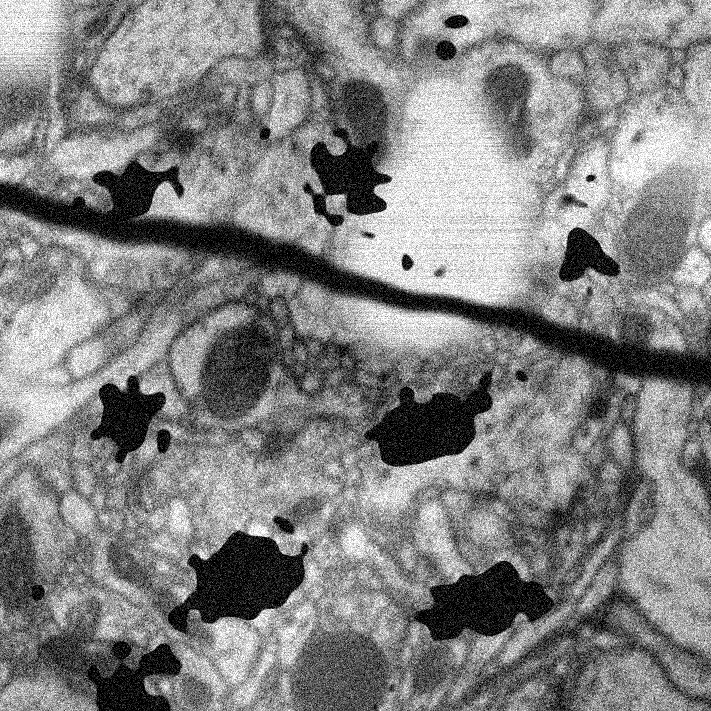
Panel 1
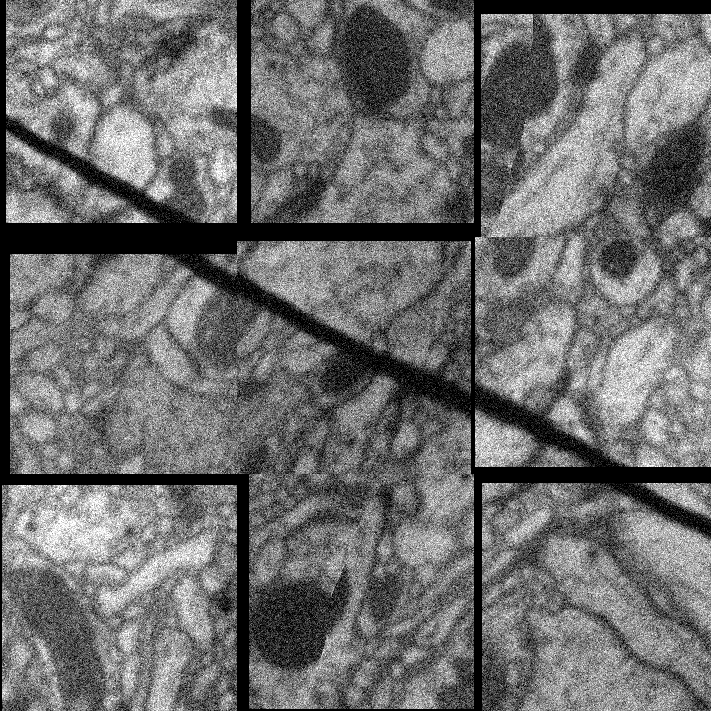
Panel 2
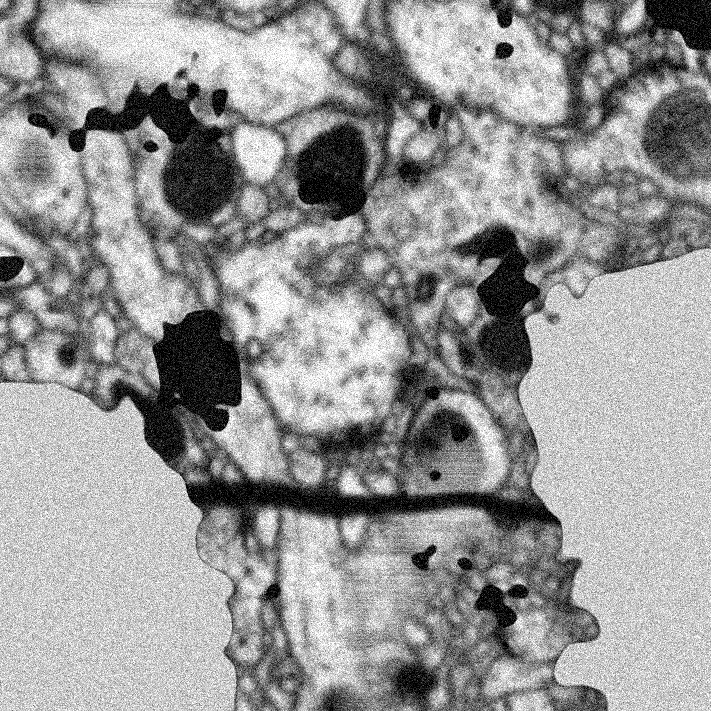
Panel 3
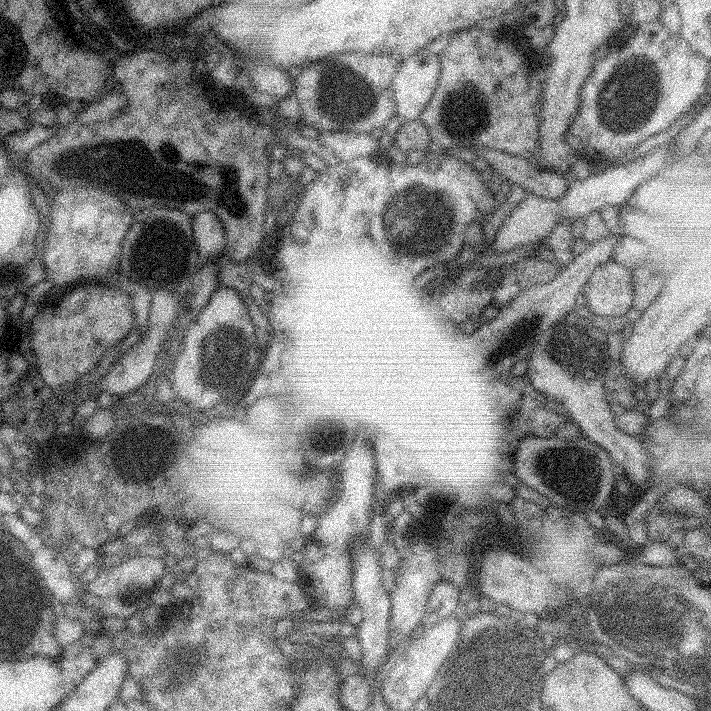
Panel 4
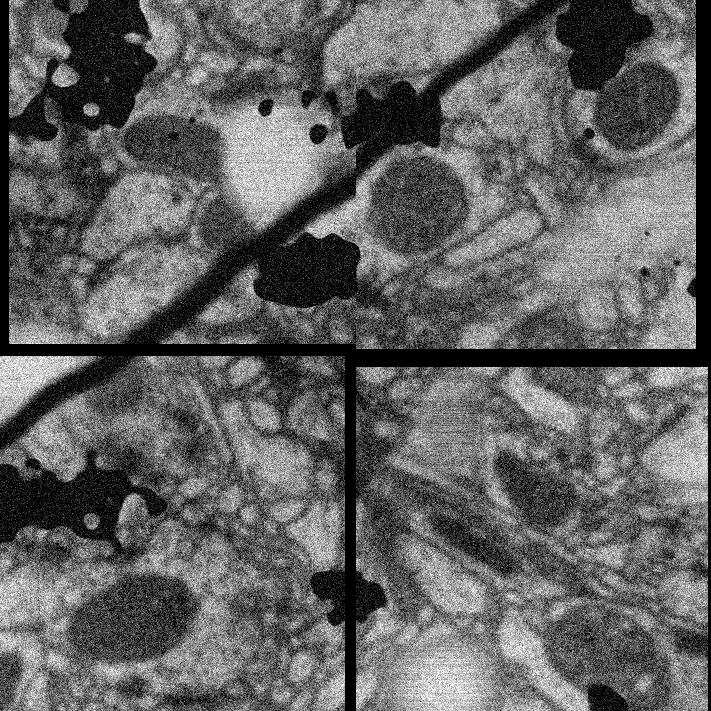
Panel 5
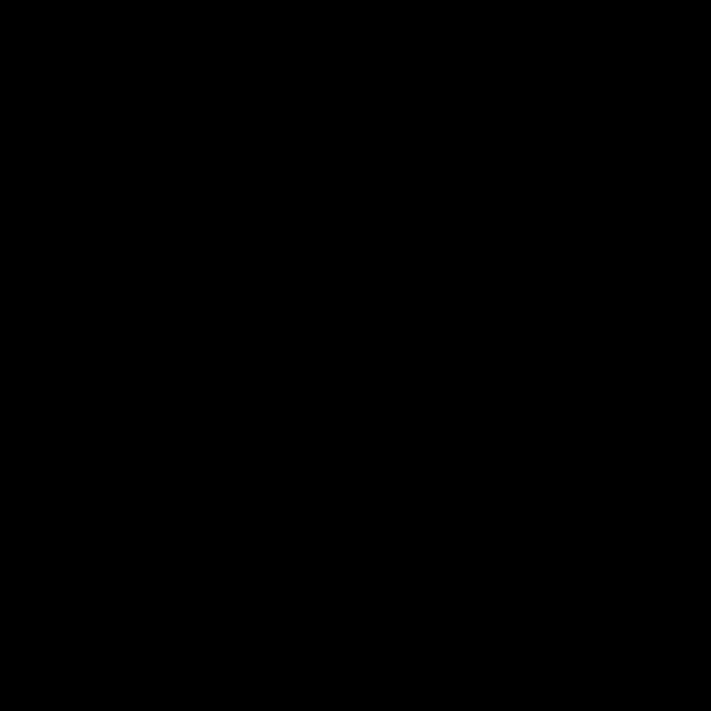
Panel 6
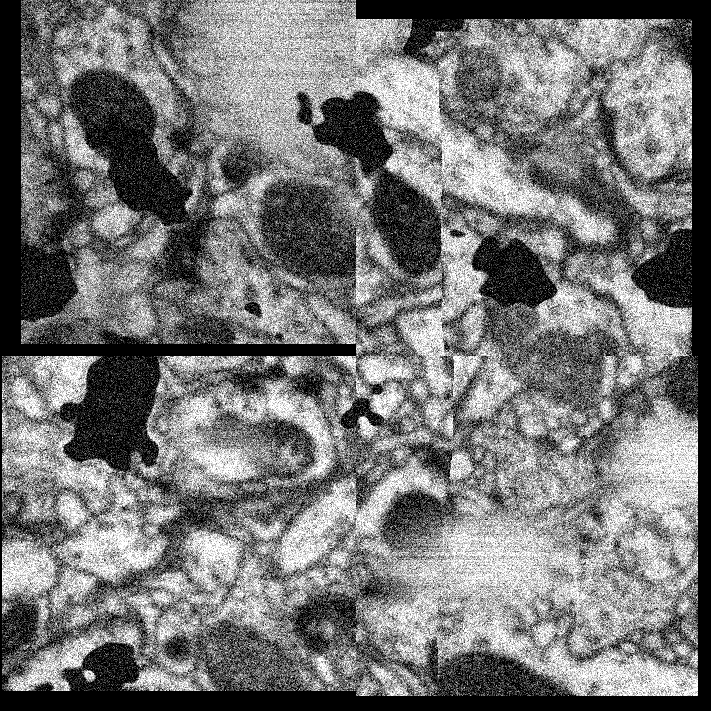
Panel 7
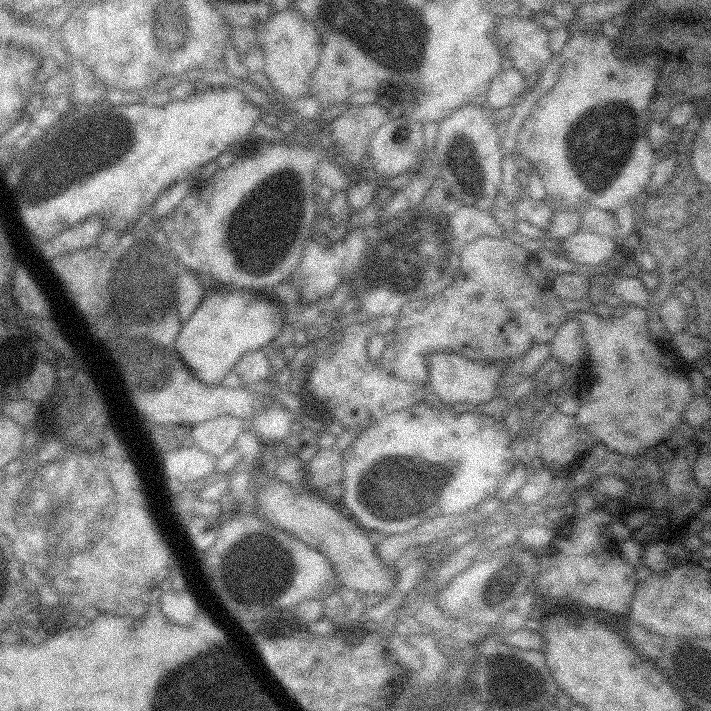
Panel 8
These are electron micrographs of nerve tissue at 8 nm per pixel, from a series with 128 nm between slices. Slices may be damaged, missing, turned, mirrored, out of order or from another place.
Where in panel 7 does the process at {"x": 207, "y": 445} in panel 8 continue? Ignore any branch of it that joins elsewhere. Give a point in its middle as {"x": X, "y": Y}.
{"x": 441, "y": 383}

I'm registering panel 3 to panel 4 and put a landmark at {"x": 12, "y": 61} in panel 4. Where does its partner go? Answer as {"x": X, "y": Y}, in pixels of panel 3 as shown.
{"x": 662, "y": 142}

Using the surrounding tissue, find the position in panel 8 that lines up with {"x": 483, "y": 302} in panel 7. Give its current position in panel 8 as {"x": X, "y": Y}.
{"x": 181, "y": 266}

